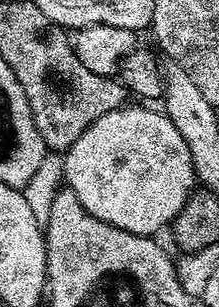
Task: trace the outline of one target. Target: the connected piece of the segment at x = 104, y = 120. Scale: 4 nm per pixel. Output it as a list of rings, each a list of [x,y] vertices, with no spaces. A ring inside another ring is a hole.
[[[127,105],[125,107],[117,107],[108,113],[104,113],[100,117],[96,117],[96,121],[92,121],[92,125],[88,125],[88,129],[84,129],[84,133],[80,133],[80,137],[76,137],[76,141],[65,151],[65,159],[63,161],[64,183],[69,191],[76,193],[76,197],[80,201],[80,205],[84,205],[84,209],[88,213],[92,213],[92,217],[96,217],[100,221],[108,221],[108,225],[116,225],[120,229],[124,229],[130,233],[137,235],[157,236],[161,227],[169,228],[173,224],[174,218],[184,209],[186,202],[190,200],[190,196],[196,187],[196,176],[194,174],[194,165],[188,145],[184,143],[184,137],[180,137],[180,129],[176,129],[176,125],[172,125],[172,121],[161,110],[153,111],[153,106],[138,105],[142,107],[133,107]]]

